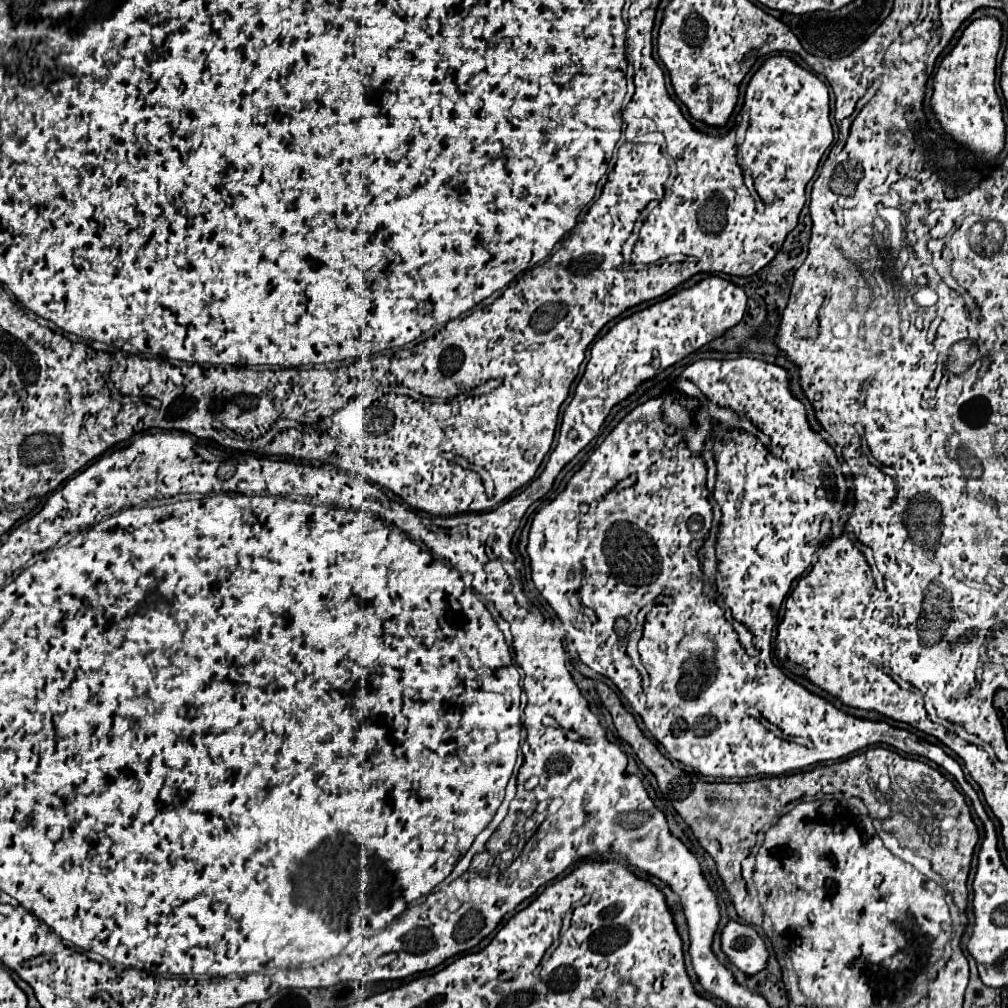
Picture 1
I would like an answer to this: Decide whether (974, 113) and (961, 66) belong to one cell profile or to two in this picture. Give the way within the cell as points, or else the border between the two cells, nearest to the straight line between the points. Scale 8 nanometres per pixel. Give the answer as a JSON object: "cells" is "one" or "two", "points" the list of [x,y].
{"cells":"one","points":[[963,91]]}

